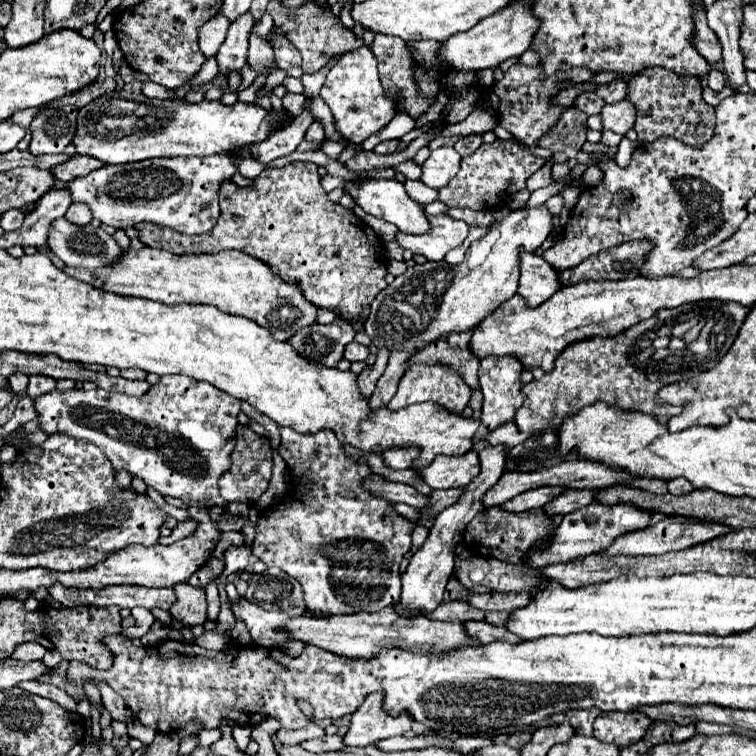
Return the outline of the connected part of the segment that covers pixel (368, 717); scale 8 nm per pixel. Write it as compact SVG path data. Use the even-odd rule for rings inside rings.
M371 693L367 701L351 715L349 731L343 737L343 743L349 747L367 747L379 739L403 735L411 729L411 717L389 717L383 713L383 695Z

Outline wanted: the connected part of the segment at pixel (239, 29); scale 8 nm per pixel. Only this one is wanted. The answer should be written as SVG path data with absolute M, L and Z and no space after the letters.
M251 11L243 13L241 17L237 17L237 21L231 23L227 37L223 41L223 45L217 51L217 63L219 63L219 73L225 75L225 69L241 69L247 61L247 49L249 49L249 35L253 29L255 21Z

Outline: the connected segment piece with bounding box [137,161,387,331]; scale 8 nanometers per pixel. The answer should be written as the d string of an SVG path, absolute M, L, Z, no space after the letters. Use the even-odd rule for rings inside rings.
M297 161L281 169L265 169L249 187L225 181L219 203L221 217L209 233L183 237L173 229L137 225L139 239L147 247L165 249L175 255L239 249L271 265L273 273L285 277L285 281L299 283L311 303L341 313L343 319L353 321L357 331L363 331L363 305L369 305L375 295L387 287L381 241L353 209L329 201L319 183L315 163Z

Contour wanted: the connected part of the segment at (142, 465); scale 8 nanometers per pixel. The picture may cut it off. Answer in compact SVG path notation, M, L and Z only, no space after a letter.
M163 375L157 385L151 385L147 393L141 397L131 397L125 393L95 389L69 389L59 391L53 389L41 397L35 397L35 411L39 419L39 427L47 435L65 433L75 439L89 441L97 445L107 459L111 461L115 471L127 471L133 477L141 477L149 487L157 489L163 497L171 495L181 499L187 507L227 507L227 501L219 497L219 477L231 465L229 455L235 447L235 429L237 429L237 413L239 399L215 389L211 383L197 381L187 375Z

